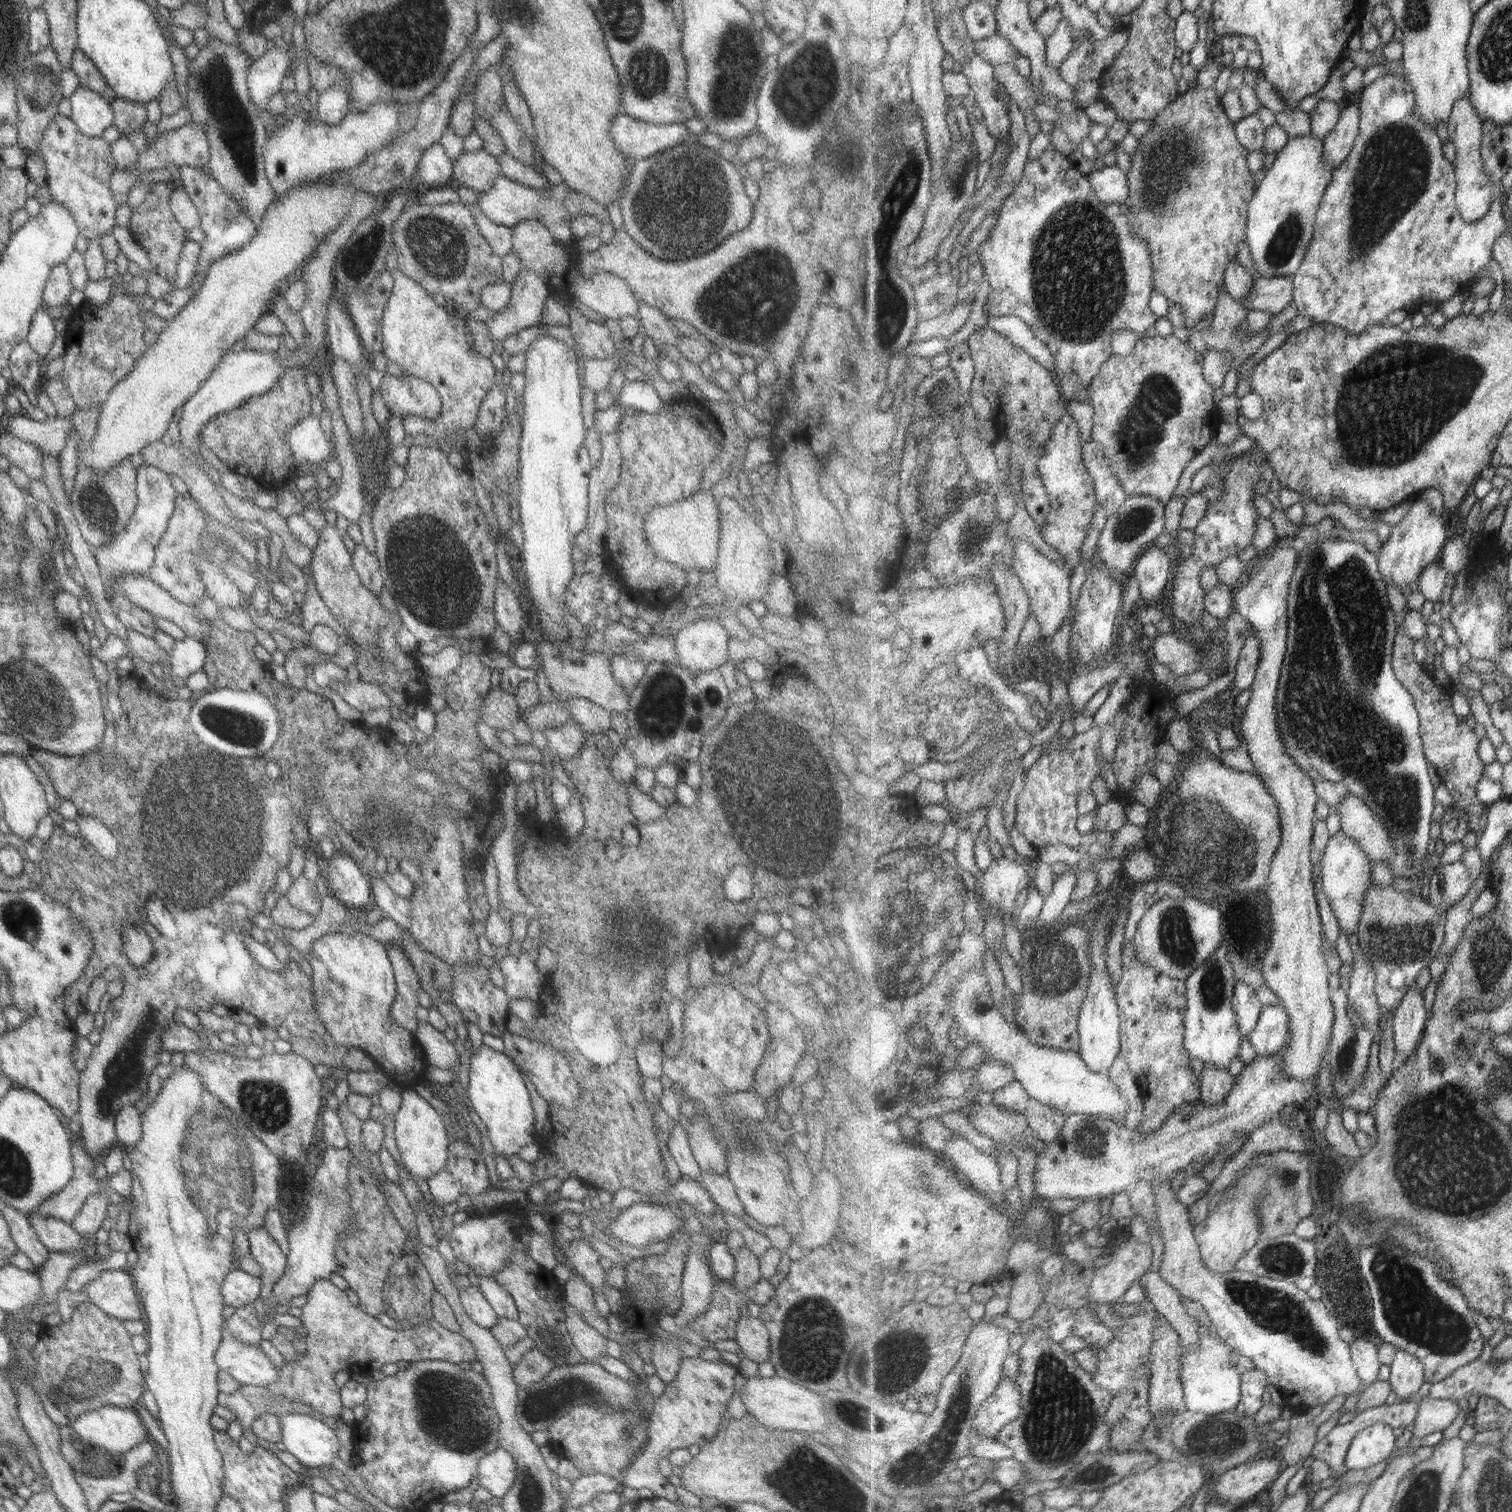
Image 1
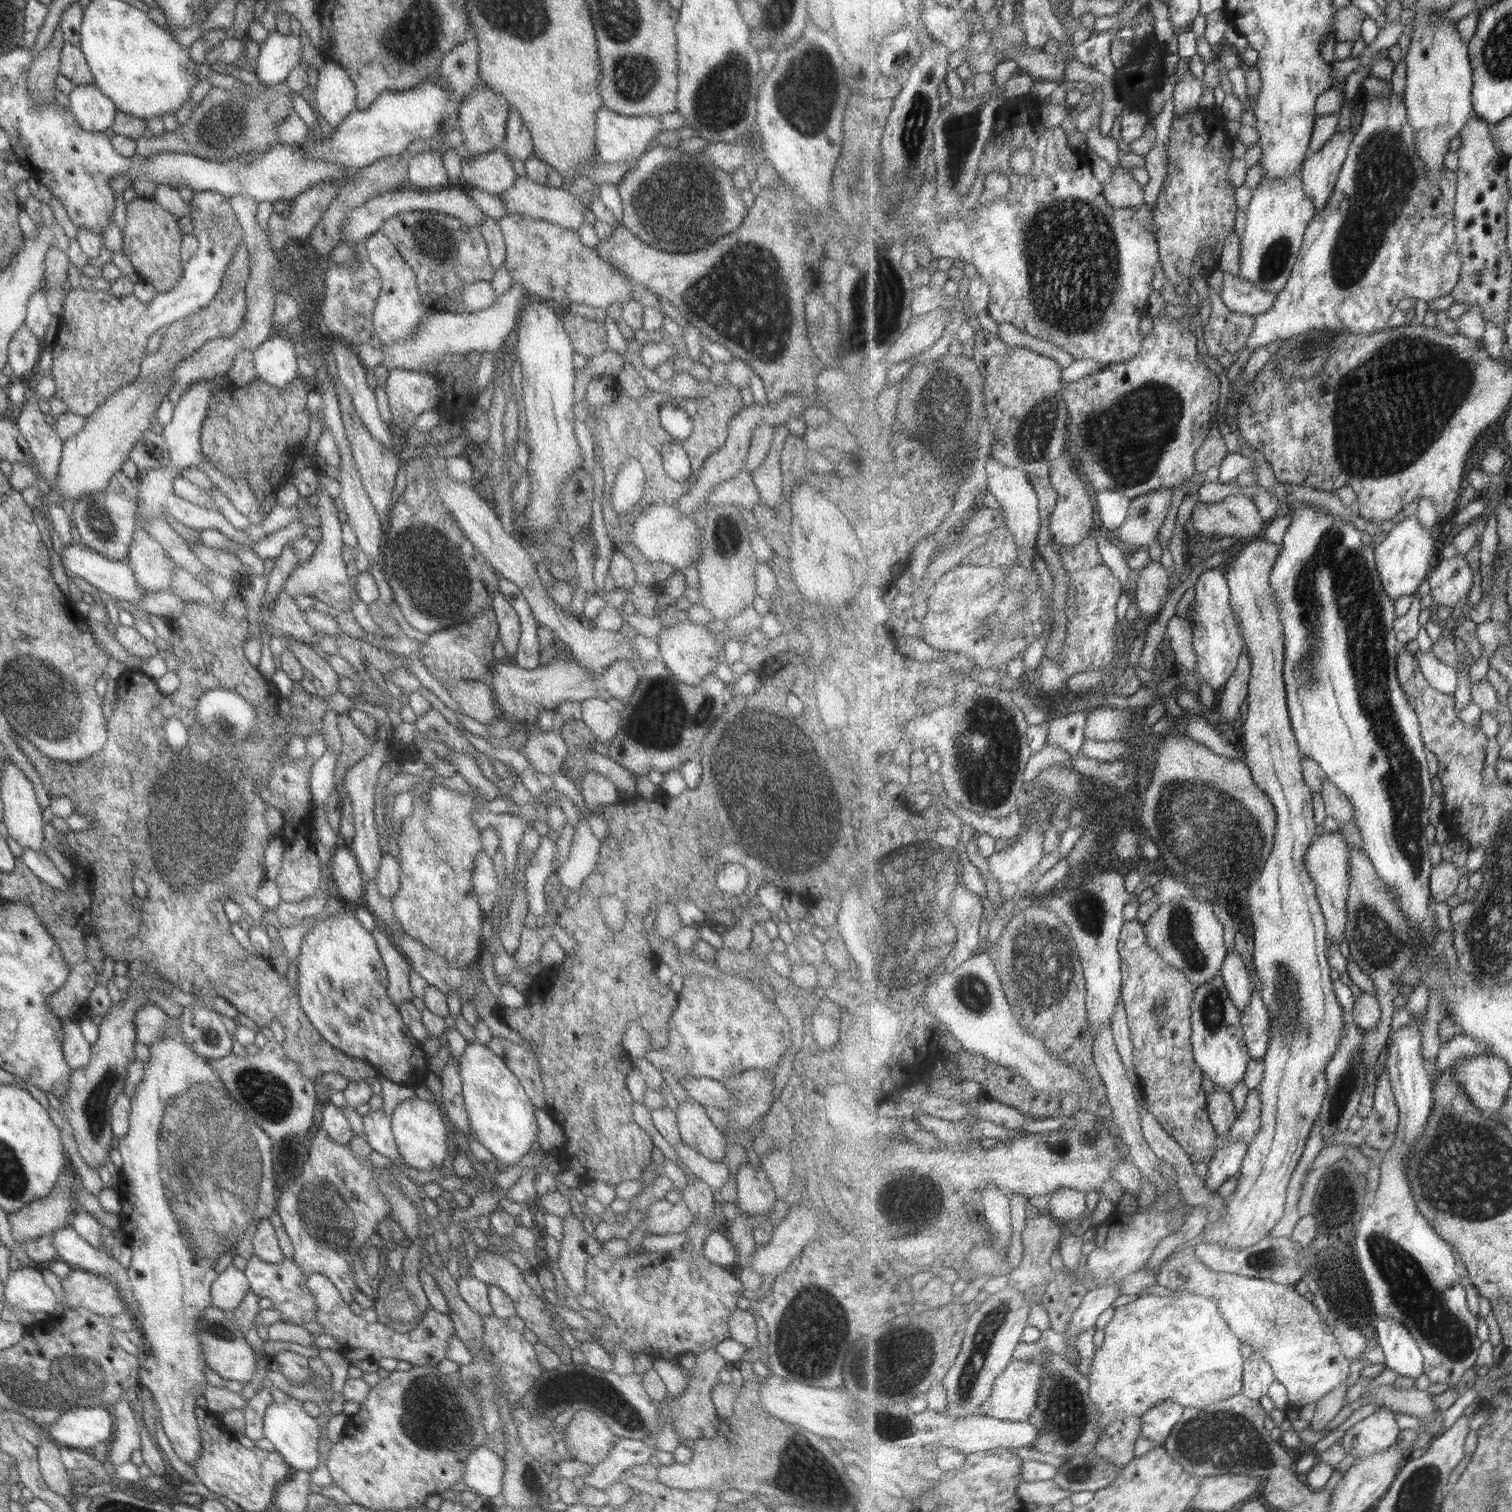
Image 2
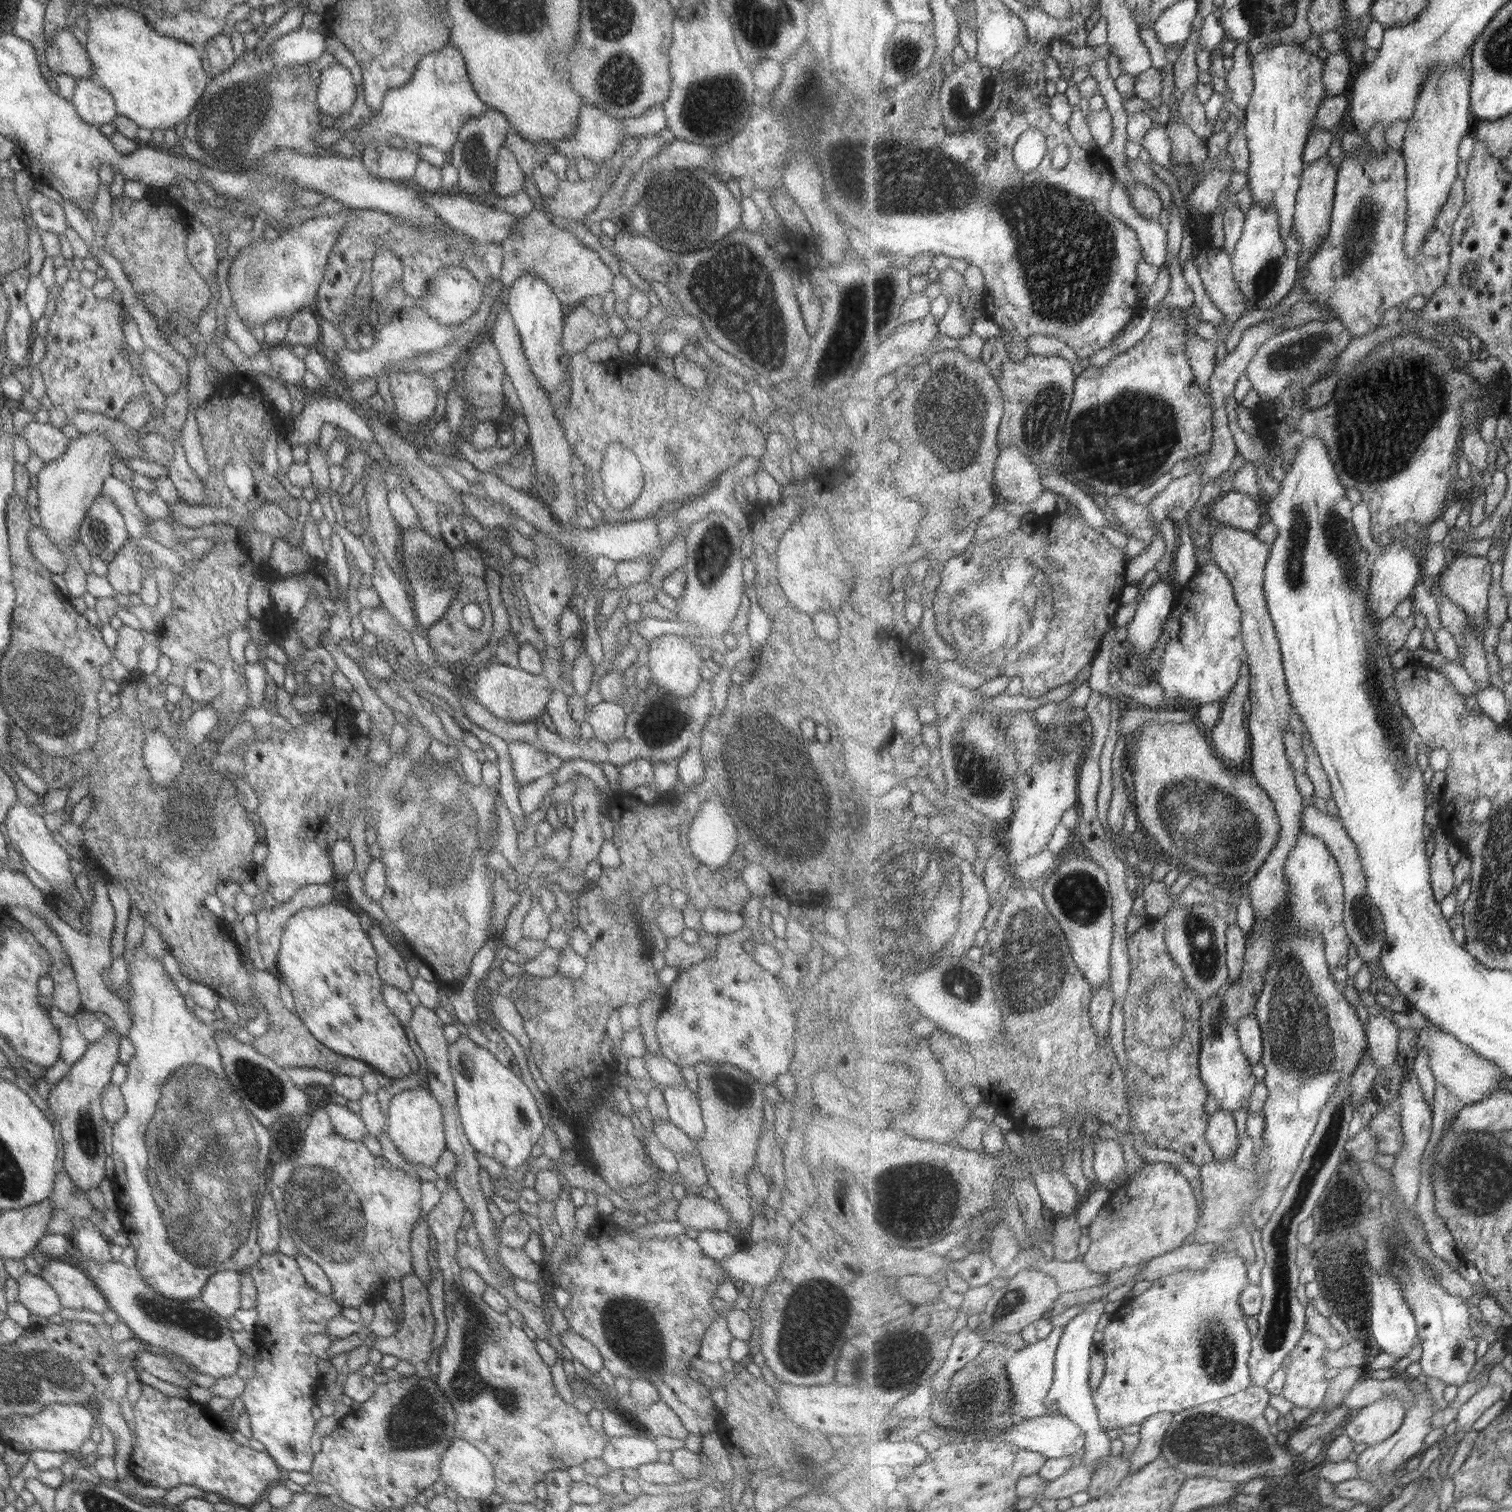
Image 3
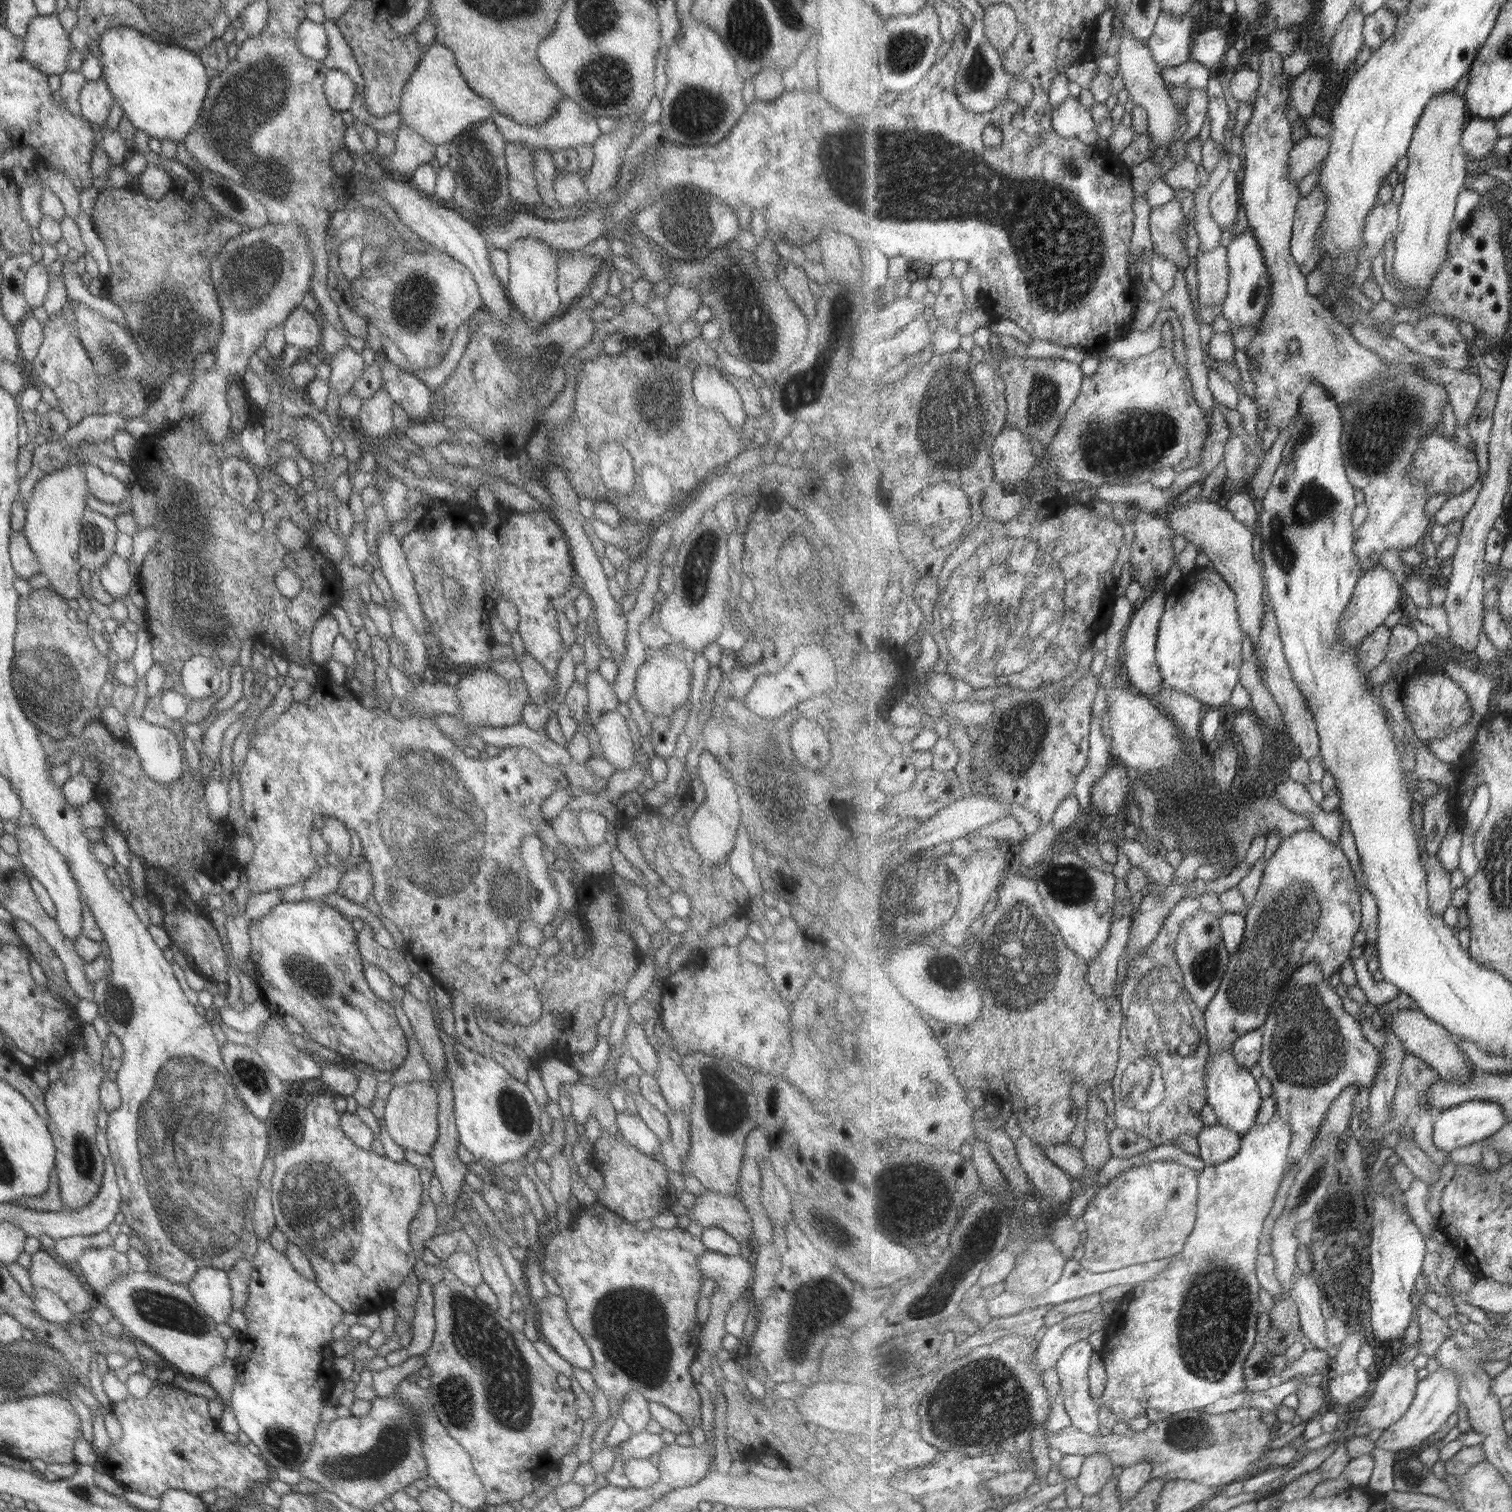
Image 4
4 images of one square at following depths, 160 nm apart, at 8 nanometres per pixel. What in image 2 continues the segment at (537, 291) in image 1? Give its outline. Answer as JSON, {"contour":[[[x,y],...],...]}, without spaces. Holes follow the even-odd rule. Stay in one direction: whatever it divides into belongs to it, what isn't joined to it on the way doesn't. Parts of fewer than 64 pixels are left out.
{"contour":[[[511,283],[511,286],[496,296],[491,306],[480,311],[455,314],[449,311],[430,311],[424,322],[420,322],[418,330],[410,338],[396,340],[393,344],[381,345],[383,353],[381,365],[387,371],[403,369],[421,372],[427,363],[436,363],[442,354],[465,355],[470,352],[495,352],[505,347],[507,334],[516,330],[520,312],[524,304],[528,303],[530,292],[520,284]]]}

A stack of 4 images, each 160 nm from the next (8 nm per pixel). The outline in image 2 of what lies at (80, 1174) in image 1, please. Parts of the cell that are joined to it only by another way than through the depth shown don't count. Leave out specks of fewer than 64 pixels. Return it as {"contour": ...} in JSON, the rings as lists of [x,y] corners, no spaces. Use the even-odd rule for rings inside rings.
{"contour":[[[68,1162],[64,1163],[65,1172],[55,1182],[49,1194],[43,1198],[28,1202],[17,1212],[7,1213],[10,1233],[16,1246],[21,1246],[23,1241],[43,1235],[51,1235],[58,1228],[67,1225],[71,1214],[74,1212],[74,1200],[72,1199],[72,1186],[78,1181],[78,1176],[70,1169]]]}

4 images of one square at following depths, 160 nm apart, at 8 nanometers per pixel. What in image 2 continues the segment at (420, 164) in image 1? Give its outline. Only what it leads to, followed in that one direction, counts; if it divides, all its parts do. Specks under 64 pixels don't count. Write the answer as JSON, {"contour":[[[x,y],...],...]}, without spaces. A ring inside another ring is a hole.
{"contour":[[[426,149],[407,157],[406,185],[419,186],[422,190],[448,187],[449,180],[442,165],[442,156]]]}

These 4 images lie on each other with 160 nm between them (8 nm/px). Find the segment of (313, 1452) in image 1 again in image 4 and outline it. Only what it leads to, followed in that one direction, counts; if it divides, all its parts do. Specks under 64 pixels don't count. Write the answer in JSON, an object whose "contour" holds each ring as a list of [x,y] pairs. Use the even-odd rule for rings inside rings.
{"contour":[[[259,1239],[256,1244],[256,1253],[249,1260],[251,1265],[250,1277],[247,1283],[247,1300],[242,1306],[241,1312],[244,1314],[247,1321],[247,1328],[243,1332],[238,1333],[238,1341],[241,1345],[239,1355],[234,1358],[235,1365],[235,1383],[231,1387],[231,1393],[227,1397],[227,1408],[233,1412],[233,1418],[237,1421],[238,1430],[243,1432],[249,1439],[251,1444],[259,1449],[258,1457],[261,1457],[269,1466],[277,1468],[287,1468],[287,1470],[298,1470],[299,1465],[305,1460],[309,1453],[310,1444],[314,1438],[315,1428],[319,1426],[320,1412],[322,1406],[326,1405],[327,1393],[330,1392],[333,1384],[337,1382],[337,1376],[333,1360],[334,1354],[329,1348],[329,1344],[334,1337],[331,1334],[334,1326],[341,1323],[342,1308],[333,1302],[326,1294],[321,1292],[321,1289],[311,1280],[303,1278],[287,1260],[287,1257],[280,1252],[277,1252],[265,1239]]]}

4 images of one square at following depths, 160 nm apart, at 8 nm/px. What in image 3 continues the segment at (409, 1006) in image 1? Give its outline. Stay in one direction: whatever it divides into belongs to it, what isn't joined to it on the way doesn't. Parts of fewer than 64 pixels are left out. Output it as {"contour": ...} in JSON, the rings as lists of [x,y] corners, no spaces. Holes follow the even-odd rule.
{"contour":[[[372,922],[367,930],[375,954],[376,974],[382,984],[405,993],[410,990],[410,978],[405,971],[406,960],[391,946],[378,924]]]}

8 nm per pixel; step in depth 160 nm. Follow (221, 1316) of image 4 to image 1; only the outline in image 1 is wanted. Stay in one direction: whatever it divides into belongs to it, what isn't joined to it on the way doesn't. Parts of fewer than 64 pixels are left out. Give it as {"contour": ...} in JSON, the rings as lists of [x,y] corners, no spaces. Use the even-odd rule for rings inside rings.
{"contour":[[[232,1268],[221,1283],[220,1293],[227,1306],[239,1308],[258,1298],[260,1278]]]}

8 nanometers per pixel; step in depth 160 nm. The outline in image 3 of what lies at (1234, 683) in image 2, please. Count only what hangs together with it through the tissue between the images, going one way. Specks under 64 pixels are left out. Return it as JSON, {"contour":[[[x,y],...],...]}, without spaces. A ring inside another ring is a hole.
{"contour":[[[1245,661],[1240,671],[1237,686],[1225,698],[1222,711],[1211,731],[1212,743],[1224,761],[1232,767],[1240,767],[1251,750],[1250,732],[1247,727],[1245,702],[1250,700],[1251,673],[1249,663]]]}

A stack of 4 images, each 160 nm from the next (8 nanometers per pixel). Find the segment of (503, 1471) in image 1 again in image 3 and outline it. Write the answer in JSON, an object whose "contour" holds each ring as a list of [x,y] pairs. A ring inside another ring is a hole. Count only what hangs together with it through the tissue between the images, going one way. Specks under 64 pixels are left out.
{"contour":[[[457,1438],[453,1439],[449,1447],[441,1454],[440,1480],[445,1487],[449,1486],[451,1490],[454,1490],[459,1498],[478,1500],[482,1503],[486,1502],[494,1487],[491,1463],[477,1448]]]}

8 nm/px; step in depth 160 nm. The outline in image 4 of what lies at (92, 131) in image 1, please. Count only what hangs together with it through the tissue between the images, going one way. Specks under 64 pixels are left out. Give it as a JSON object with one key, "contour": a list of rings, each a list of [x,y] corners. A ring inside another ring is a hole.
{"contour":[[[100,78],[95,81],[86,81],[81,86],[78,96],[79,112],[87,122],[103,126],[112,104],[112,96],[107,85]]]}

